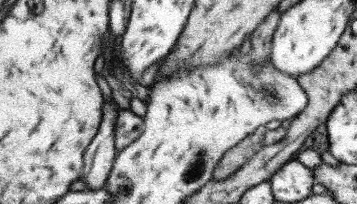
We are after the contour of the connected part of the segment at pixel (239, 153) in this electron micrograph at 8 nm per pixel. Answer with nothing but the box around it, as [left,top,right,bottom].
[213,129,266,180]

